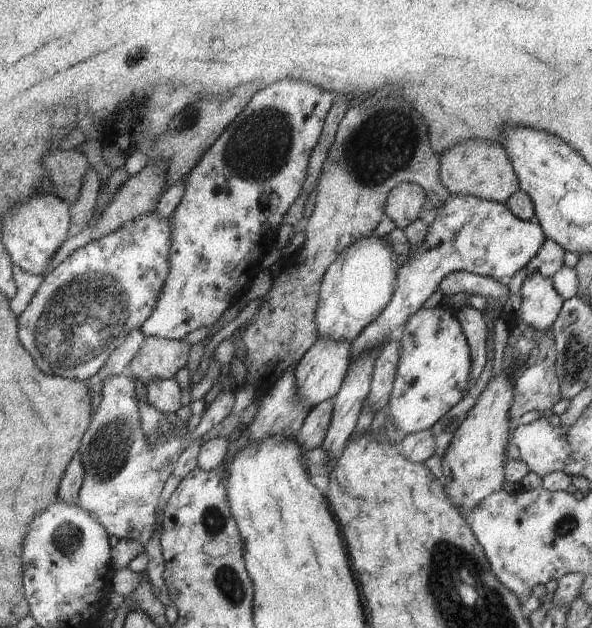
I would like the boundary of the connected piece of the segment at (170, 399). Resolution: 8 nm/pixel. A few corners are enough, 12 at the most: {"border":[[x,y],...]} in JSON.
{"border":[[176,378],[152,380],[141,392],[165,413],[181,407],[183,392]]}

